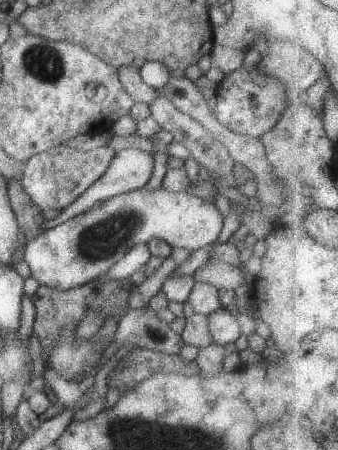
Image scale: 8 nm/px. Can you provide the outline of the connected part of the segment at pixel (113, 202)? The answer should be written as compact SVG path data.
M159 187L153 190L130 190L111 198L104 199L98 205L92 205L83 213L53 228L45 229L35 238L26 240L23 258L30 270L30 276L39 285L64 291L85 282L93 281L99 274L105 274L134 244L147 244L151 239L162 240L172 249L185 248L190 252L215 243L221 237L224 218L213 203L193 196L186 191L172 193Z

